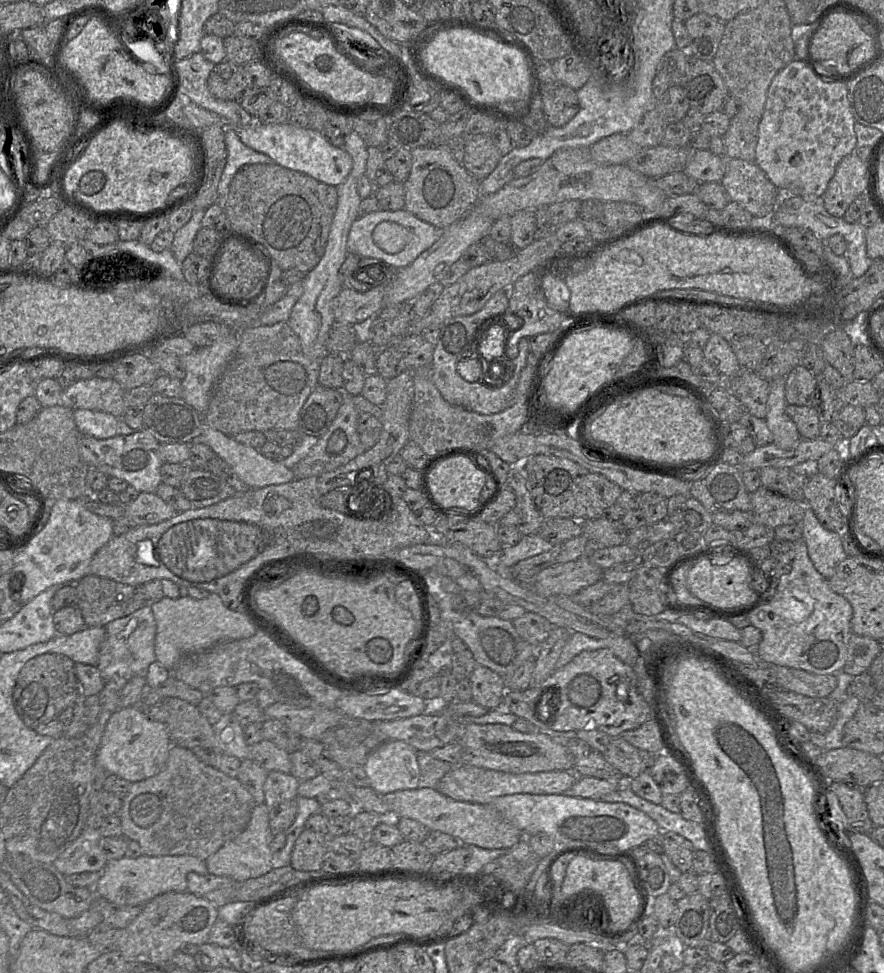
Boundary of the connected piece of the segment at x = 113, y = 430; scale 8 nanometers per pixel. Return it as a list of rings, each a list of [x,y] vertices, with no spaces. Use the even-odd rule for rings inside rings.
[[[75,409],[73,418],[81,435],[96,439],[107,439],[117,435],[119,418],[107,412]]]

